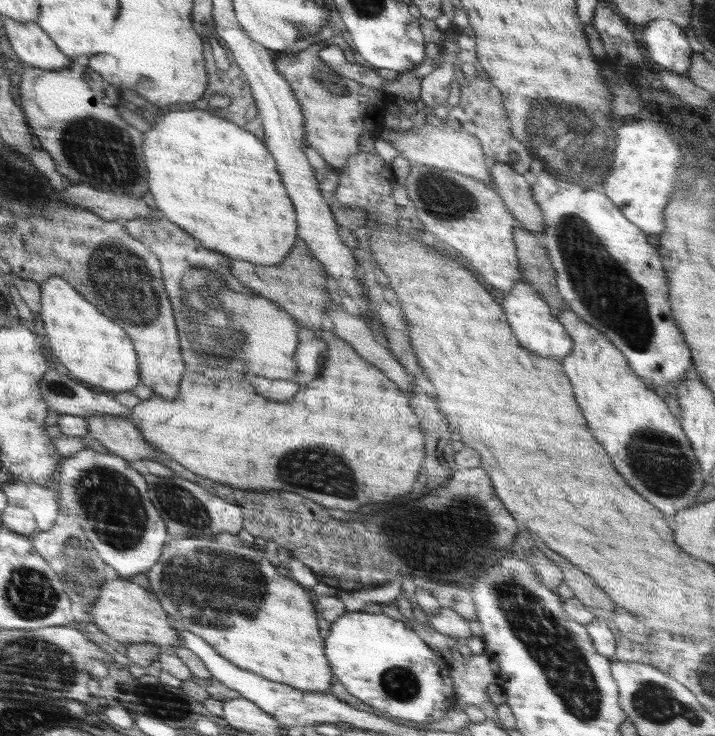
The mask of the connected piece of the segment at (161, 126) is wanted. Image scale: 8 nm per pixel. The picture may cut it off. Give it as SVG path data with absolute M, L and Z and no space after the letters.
M178 110L164 114L144 134L143 144L148 188L157 210L200 241L204 248L264 266L278 264L290 252L298 238L297 214L274 157L246 128L220 118L211 110Z

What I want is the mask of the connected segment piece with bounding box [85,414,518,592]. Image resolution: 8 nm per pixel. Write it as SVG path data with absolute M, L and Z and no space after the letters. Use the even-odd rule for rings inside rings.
M95 414L85 418L85 430L91 439L96 439L110 453L124 458L126 462L149 459L150 461L162 462L164 466L172 468L178 476L206 488L209 494L222 498L226 502L240 506L243 510L243 528L255 537L260 536L266 541L276 542L282 548L294 552L294 558L302 556L307 567L316 575L319 582L324 582L341 592L372 590L374 587L386 585L390 582L402 582L402 578L413 578L420 589L434 590L440 586L453 586L456 582L468 582L468 578L477 578L482 560L496 562L500 558L502 550L512 550L513 541L516 537L516 522L511 513L502 506L500 499L494 496L490 478L484 469L480 467L469 469L457 469L452 473L450 480L430 490L424 498L396 498L396 502L380 502L368 518L352 518L352 522L340 522L334 520L328 514L328 508L322 508L316 502L310 502L308 498L302 498L298 494L282 492L282 490L244 490L220 482L212 482L208 478L202 478L178 462L160 456L150 444L144 442L142 434L129 419L112 416L110 414Z

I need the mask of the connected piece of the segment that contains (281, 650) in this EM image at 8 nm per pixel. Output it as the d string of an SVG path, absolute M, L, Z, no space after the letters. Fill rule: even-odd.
M220 533L206 535L202 538L179 538L168 539L167 543L162 547L161 556L158 562L148 571L148 589L154 595L161 607L165 609L168 616L176 624L177 627L186 629L188 632L201 636L220 656L229 660L232 664L259 674L261 677L287 684L292 688L307 691L324 691L330 693L330 683L332 682L333 672L329 665L328 659L324 654L325 639L319 633L318 618L315 611L313 594L311 591L296 582L293 578L281 575L278 571L278 564L270 564L268 558L262 552L256 552L254 546L242 541L238 535L230 533Z

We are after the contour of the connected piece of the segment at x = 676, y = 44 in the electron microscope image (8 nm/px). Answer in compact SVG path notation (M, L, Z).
M656 19L645 25L643 40L657 66L677 74L686 74L694 52L685 28L668 19Z

